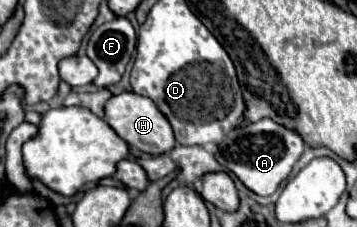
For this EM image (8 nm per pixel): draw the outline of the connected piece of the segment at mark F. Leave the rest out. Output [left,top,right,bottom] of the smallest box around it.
[88,16,136,88]

